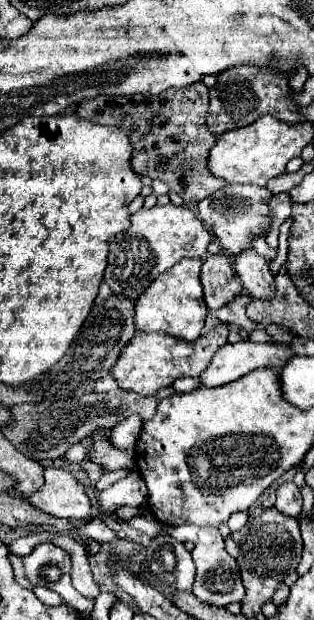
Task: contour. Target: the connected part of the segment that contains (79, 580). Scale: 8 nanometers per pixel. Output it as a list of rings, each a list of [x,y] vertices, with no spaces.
[[[57,534],[53,538],[53,542],[57,546],[61,546],[63,550],[67,550],[71,556],[71,580],[73,580],[75,590],[81,592],[83,596],[95,600],[101,594],[101,588],[99,588],[99,582],[93,578],[85,548],[79,542],[75,542],[71,536],[59,536]]]

